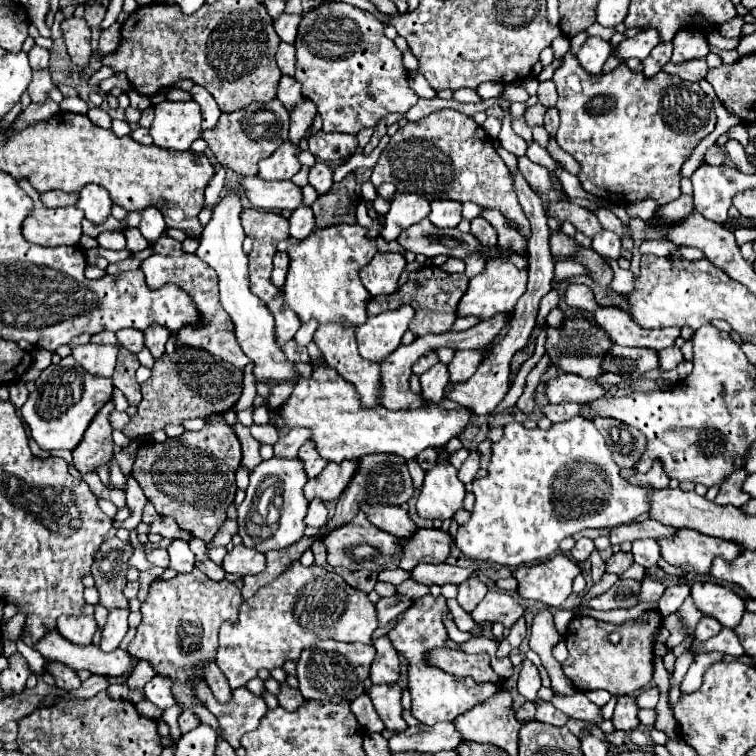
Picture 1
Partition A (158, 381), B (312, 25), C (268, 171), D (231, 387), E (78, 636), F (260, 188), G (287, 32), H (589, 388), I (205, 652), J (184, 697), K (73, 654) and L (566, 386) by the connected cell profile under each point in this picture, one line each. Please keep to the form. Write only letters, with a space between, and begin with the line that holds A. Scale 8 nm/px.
A D
B
C
E
F
G
H L
I J
K

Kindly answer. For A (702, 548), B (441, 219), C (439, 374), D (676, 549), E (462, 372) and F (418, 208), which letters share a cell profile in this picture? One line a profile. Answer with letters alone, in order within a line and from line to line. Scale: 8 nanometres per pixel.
A D
B
C
E
F

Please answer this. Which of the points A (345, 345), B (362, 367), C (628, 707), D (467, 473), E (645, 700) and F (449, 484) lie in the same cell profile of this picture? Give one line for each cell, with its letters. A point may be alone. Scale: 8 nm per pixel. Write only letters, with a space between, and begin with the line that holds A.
A B
C
D
E
F

